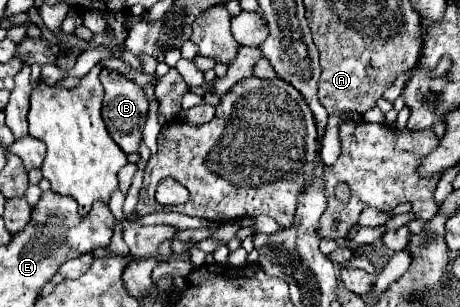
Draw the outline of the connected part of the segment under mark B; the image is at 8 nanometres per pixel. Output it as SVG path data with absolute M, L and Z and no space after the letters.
M103 68L100 73L100 81L105 88L105 102L103 102L103 120L107 124L109 136L119 144L119 148L125 154L137 154L141 142L143 142L143 128L149 114L149 98L141 86L137 86L133 80L125 78L123 74L115 70Z

